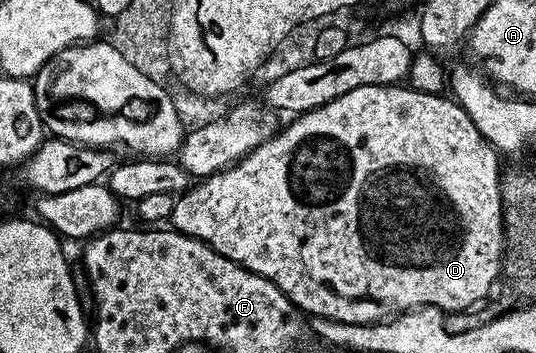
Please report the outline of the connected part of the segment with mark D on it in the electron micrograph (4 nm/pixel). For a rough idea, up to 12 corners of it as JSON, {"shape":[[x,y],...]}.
{"shape":[[361,85],[174,202],[310,317],[481,304],[503,168]]}

